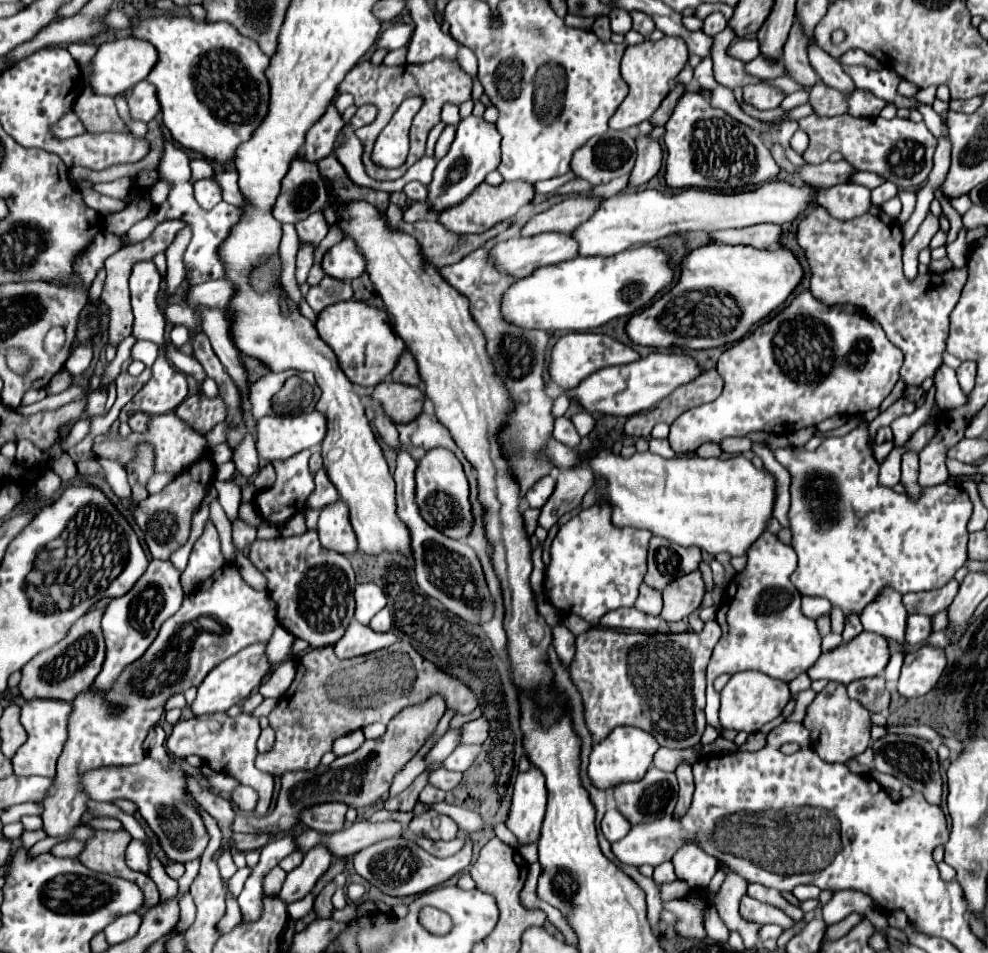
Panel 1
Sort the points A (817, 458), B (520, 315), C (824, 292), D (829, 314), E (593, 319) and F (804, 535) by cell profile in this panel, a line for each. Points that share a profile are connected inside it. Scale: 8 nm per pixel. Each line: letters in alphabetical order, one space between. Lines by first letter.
A F
B E
C
D

